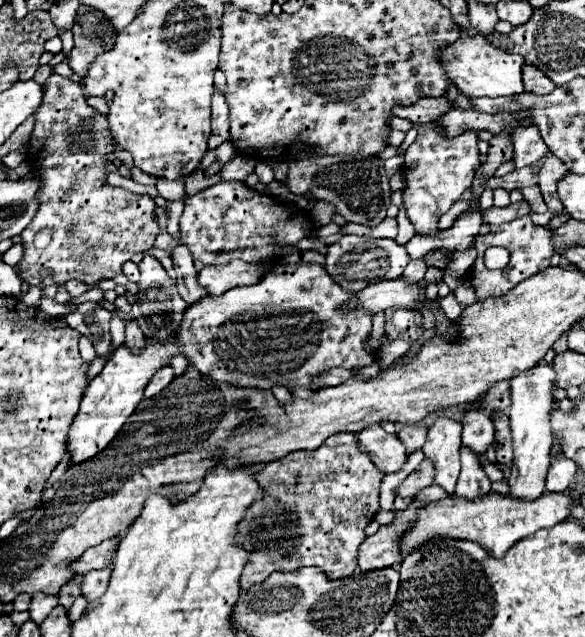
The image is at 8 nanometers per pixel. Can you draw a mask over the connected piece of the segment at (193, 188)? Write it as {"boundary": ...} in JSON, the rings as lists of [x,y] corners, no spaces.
{"boundary":[[[196,169],[196,171],[192,172],[188,177],[184,177],[186,196],[194,195],[201,191],[202,189],[206,189],[212,185],[216,185],[216,183],[220,183],[222,181],[222,177],[220,177],[220,173],[216,173],[216,175],[210,175],[210,177],[206,177],[203,173],[202,169]]]}

